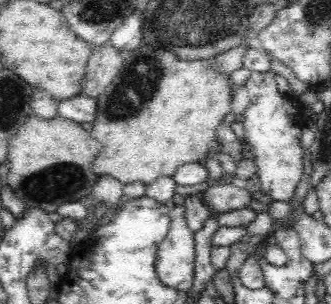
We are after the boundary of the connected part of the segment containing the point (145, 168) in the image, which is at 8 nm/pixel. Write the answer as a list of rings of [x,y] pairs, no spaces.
[[[142,42],[133,50],[124,51],[123,57],[118,76],[96,102],[96,117],[90,133],[100,142],[101,148],[92,162],[94,173],[108,174],[121,184],[139,180],[149,185],[159,176],[173,177],[178,166],[187,162],[204,161],[216,140],[217,132],[224,128],[224,118],[231,113],[231,75],[219,72],[211,59],[183,61],[168,50],[153,50]]]

